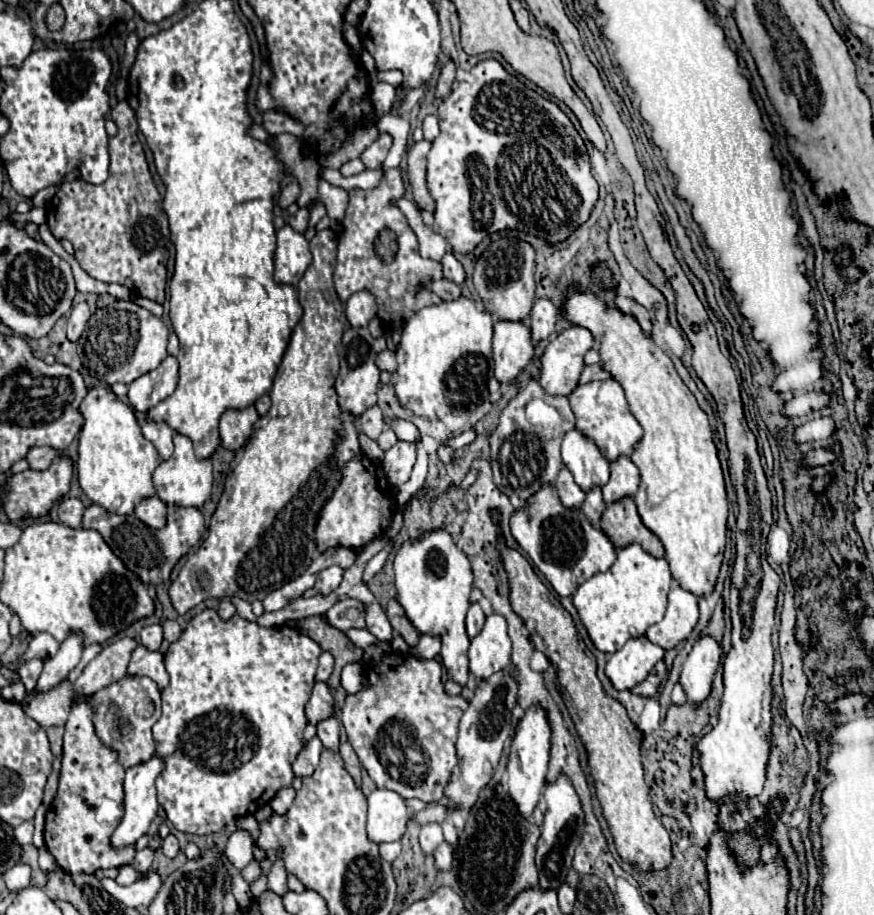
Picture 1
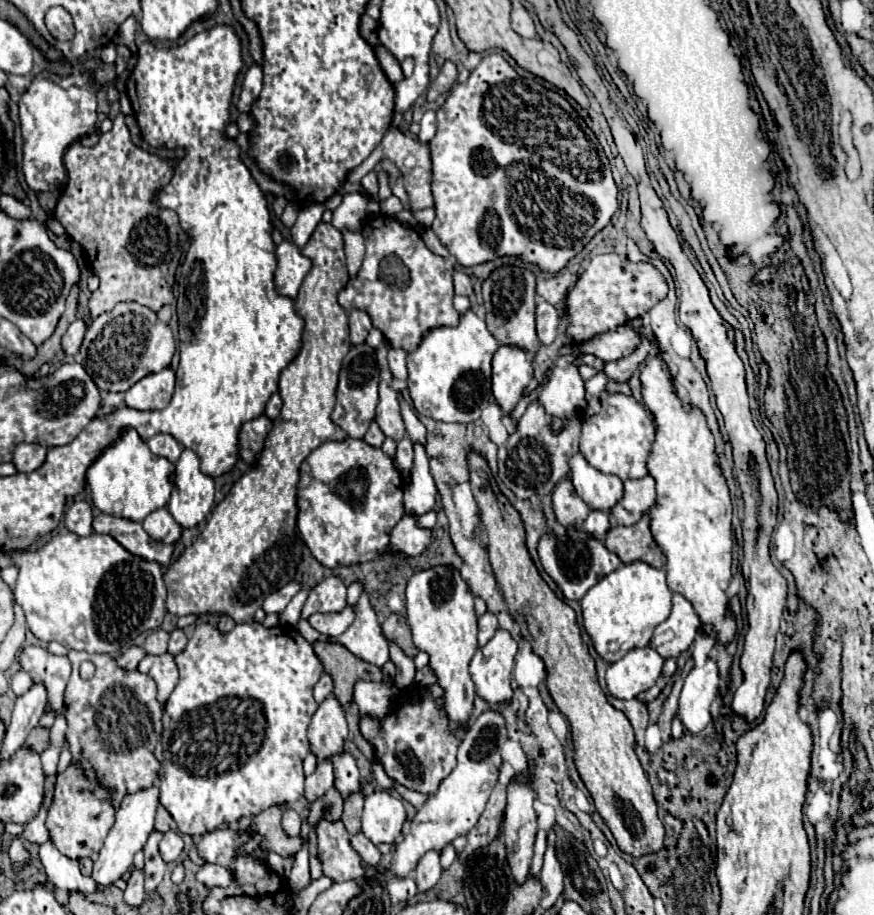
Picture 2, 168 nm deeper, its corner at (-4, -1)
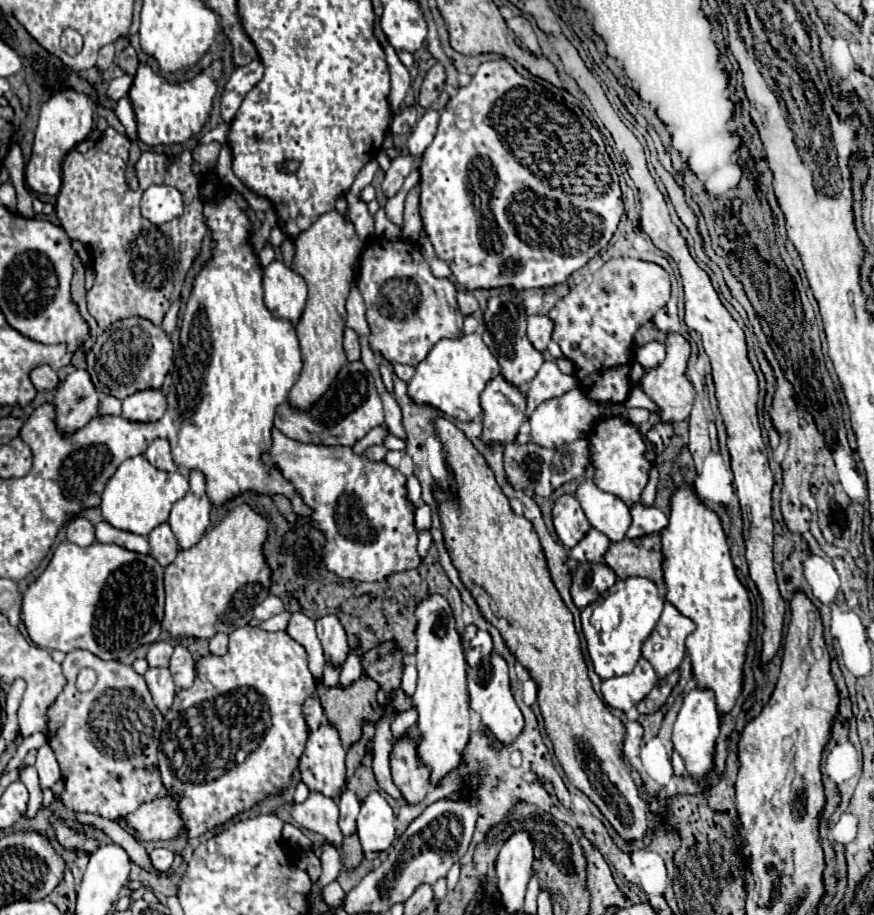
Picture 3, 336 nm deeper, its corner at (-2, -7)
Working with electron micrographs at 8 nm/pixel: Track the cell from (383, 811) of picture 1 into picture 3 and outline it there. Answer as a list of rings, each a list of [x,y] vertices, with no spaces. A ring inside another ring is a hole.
[[[377,791],[369,793],[369,797],[361,803],[357,835],[363,853],[385,851],[395,839],[395,813]]]

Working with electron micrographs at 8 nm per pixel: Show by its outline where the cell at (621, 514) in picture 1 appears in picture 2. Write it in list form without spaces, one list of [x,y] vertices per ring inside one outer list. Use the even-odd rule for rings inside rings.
[[[643,515],[635,525],[629,527],[625,525],[611,527],[607,531],[605,547],[625,563],[641,559],[653,567],[665,565],[665,555],[661,553],[649,531],[649,515]]]

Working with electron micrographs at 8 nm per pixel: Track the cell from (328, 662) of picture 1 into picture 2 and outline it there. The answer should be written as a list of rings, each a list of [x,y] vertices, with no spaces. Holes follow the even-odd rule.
[[[323,673],[321,679],[317,681],[315,689],[313,689],[313,697],[315,697],[317,703],[321,703],[321,701],[323,701],[327,695],[331,695],[331,693],[333,693],[333,679],[331,679],[329,673]]]

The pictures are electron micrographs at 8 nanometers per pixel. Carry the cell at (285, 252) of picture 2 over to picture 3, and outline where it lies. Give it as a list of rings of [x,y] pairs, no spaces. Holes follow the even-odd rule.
[[[273,261],[263,269],[263,293],[265,307],[273,317],[281,317],[299,323],[305,299],[307,299],[307,283],[293,271],[283,265],[283,261]]]

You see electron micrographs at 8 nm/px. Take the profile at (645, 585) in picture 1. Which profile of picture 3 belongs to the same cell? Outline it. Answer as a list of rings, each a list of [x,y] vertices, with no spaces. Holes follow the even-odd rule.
[[[629,577],[617,581],[599,601],[593,601],[581,611],[583,635],[587,639],[587,651],[593,661],[595,673],[601,679],[617,677],[631,673],[635,663],[641,657],[641,645],[649,637],[651,629],[655,629],[661,611],[663,611],[663,597],[657,593],[657,585],[643,577]]]

